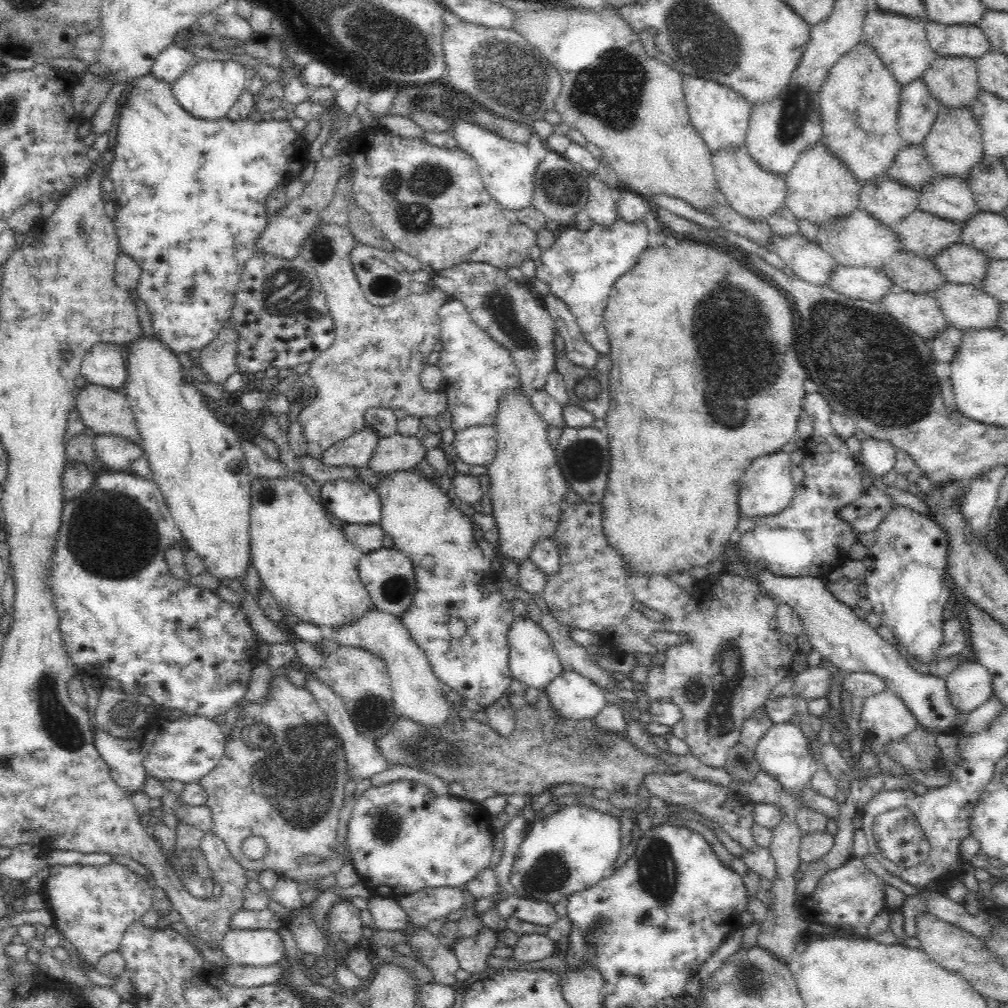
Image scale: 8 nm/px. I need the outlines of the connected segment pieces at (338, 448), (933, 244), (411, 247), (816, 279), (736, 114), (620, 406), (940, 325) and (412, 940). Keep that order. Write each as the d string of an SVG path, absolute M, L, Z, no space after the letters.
M365 426L354 436L336 442L320 457L314 459L318 459L320 463L328 466L366 467L379 440L376 431L372 427Z
M918 209L895 229L902 250L932 259L945 248L962 243L962 225Z
M380 126L360 130L346 150L350 164L346 174L352 181L347 202L358 205L370 215L373 225L379 228L396 248L408 253L432 272L442 271L465 262L488 263L505 271L524 262L537 234L520 222L515 211L496 202L478 172L476 161L462 149L441 149L422 139L403 138Z
M796 233L789 237L773 235L771 244L771 250L780 256L786 268L798 279L818 286L829 286L829 278L837 262L818 242L810 242Z
M684 76L682 88L690 123L706 143L710 154L714 154L720 149L722 151L736 149L744 144L752 108L744 97L736 93L734 89L724 87L722 83L694 78L694 76Z
M688 239L681 240L676 248L668 248L664 246L658 246L653 249L644 249L639 256L638 262L632 267L630 272L622 275L613 284L611 291L609 292L608 305L604 310L603 326L606 328L608 339L610 340L610 359L612 359L612 370L609 374L609 395L610 395L610 408L608 409L605 421L607 424L604 433L609 441L610 458L610 472L608 475L608 486L604 490L604 496L600 500L602 505L602 531L608 539L608 545L616 549L622 557L624 557L624 567L628 573L634 573L634 575L653 575L658 573L671 579L676 573L690 573L693 574L693 570L696 567L705 568L705 566L714 561L721 560L722 556L726 554L725 548L735 541L738 528L738 518L740 518L740 509L738 508L739 499L739 482L742 478L745 470L752 464L752 460L766 454L772 454L779 452L782 446L786 445L790 440L796 438L796 422L800 412L803 411L802 401L806 393L802 384L808 378L804 366L800 364L798 356L796 356L796 348L794 348L794 330L792 330L792 324L795 324L795 312L793 311L790 299L784 292L782 292L777 286L775 286L770 280L763 278L756 274L752 268L749 268L742 260L739 260L730 251L726 251L722 247L712 245L710 243L700 243L700 241L690 241Z
M898 291L888 293L881 308L900 324L910 328L925 342L933 343L938 334L950 328L946 316L936 304L933 296L926 293Z
M420 930L408 936L407 943L418 950L421 962L433 972L433 980L438 985L452 985L457 981L454 974L459 969L458 957L440 943L437 936L428 930Z

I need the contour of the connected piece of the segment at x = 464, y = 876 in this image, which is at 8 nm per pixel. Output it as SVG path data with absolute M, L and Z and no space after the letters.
M398 780L392 783L382 784L381 786L372 785L371 788L361 794L350 816L348 822L347 843L352 853L352 864L355 871L359 875L360 881L365 885L369 892L374 895L383 897L391 897L397 899L401 896L418 892L425 888L450 887L459 888L462 884L466 884L469 880L475 879L479 872L490 869L492 856L495 849L492 836L494 828L490 825L491 813L488 812L482 803L472 803L465 798L456 798L450 796L437 796L430 791L428 786L419 784L410 780Z

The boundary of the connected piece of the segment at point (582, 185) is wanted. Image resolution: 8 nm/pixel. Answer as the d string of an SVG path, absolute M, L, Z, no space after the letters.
M548 150L544 160L539 162L535 174L533 207L542 212L548 221L556 221L562 226L574 226L576 215L585 208L589 197L588 175L563 154Z

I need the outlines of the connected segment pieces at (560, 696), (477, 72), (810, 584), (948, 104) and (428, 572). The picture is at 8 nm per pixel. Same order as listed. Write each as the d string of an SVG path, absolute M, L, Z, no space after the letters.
M563 670L544 691L564 719L592 719L607 705L604 691L592 679L572 671Z
M461 20L457 25L445 28L443 51L447 64L446 82L456 90L466 92L472 100L480 102L498 116L532 126L535 120L542 120L548 112L556 110L556 99L563 85L561 74L533 44L515 30L488 28Z
M758 567L752 568L756 570L756 579L758 579L758 585L762 590L771 596L773 599L789 604L801 618L803 622L803 632L807 636L811 648L820 653L820 656L824 658L827 664L834 666L835 668L841 668L845 673L855 672L868 672L872 673L882 681L886 688L894 695L900 697L908 710L912 712L916 719L917 726L926 729L928 732L934 732L934 734L952 734L958 732L957 716L961 713L952 704L950 695L948 694L945 679L938 677L934 673L918 672L913 666L908 664L905 655L898 647L890 644L887 640L884 640L876 629L872 628L865 619L859 618L853 611L853 607L846 606L840 600L836 600L836 597L827 590L821 577L813 576L776 576L773 575L768 569L760 569Z
M937 56L922 79L941 109L971 109L980 92L975 60L968 57Z
M410 470L380 475L379 478L375 489L382 503L380 525L392 538L393 548L410 557L417 585L412 604L399 619L410 637L426 653L434 675L442 684L458 692L463 700L472 699L483 707L490 706L505 695L514 680L509 669L507 636L516 617L512 613L512 603L504 599L492 584L496 580L490 567L492 560L482 555L481 547L472 538L474 529L469 510L466 512L454 496L445 493L434 481Z

